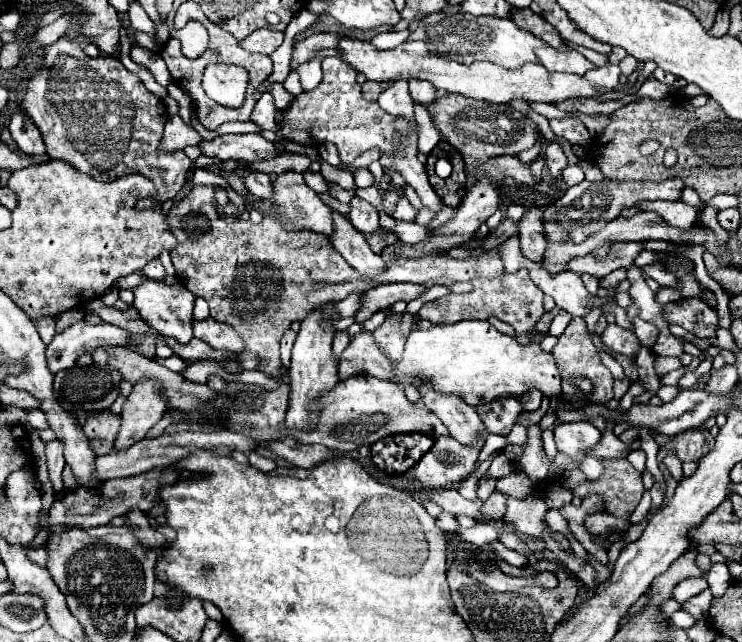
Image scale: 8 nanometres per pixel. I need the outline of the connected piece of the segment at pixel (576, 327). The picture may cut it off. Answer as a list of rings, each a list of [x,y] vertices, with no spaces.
[[[582,317],[572,319],[572,323],[560,335],[552,353],[566,377],[572,377],[576,373],[594,383],[596,389],[592,399],[596,403],[606,403],[612,399],[612,373],[600,363],[598,351],[590,341]]]

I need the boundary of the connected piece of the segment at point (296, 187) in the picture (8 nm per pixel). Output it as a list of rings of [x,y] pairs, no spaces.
[[[294,171],[280,173],[276,177],[276,181],[272,181],[272,189],[274,189],[274,197],[258,199],[258,205],[256,205],[256,197],[252,193],[248,193],[244,197],[244,209],[242,211],[258,209],[264,217],[276,217],[276,221],[280,221],[284,225],[284,229],[288,229],[288,231],[308,229],[308,231],[324,233],[326,237],[332,235],[332,229],[334,229],[332,209],[328,205],[324,205],[319,195],[304,183],[304,177],[300,173],[294,173]]]

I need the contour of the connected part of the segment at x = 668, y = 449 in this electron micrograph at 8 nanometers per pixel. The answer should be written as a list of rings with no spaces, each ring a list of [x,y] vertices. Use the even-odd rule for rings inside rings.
[[[684,431],[684,433],[676,435],[666,447],[660,447],[657,459],[659,462],[663,462],[668,453],[674,453],[674,455],[678,455],[680,461],[698,461],[712,449],[712,445],[714,445],[714,437],[710,435],[710,431],[700,431],[700,433]]]

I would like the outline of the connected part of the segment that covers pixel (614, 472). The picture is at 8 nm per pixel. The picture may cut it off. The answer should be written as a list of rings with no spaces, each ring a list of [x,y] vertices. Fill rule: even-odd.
[[[602,459],[602,465],[604,473],[596,481],[586,481],[574,491],[582,499],[586,495],[600,495],[606,513],[628,519],[644,493],[642,475],[638,475],[628,459]]]

